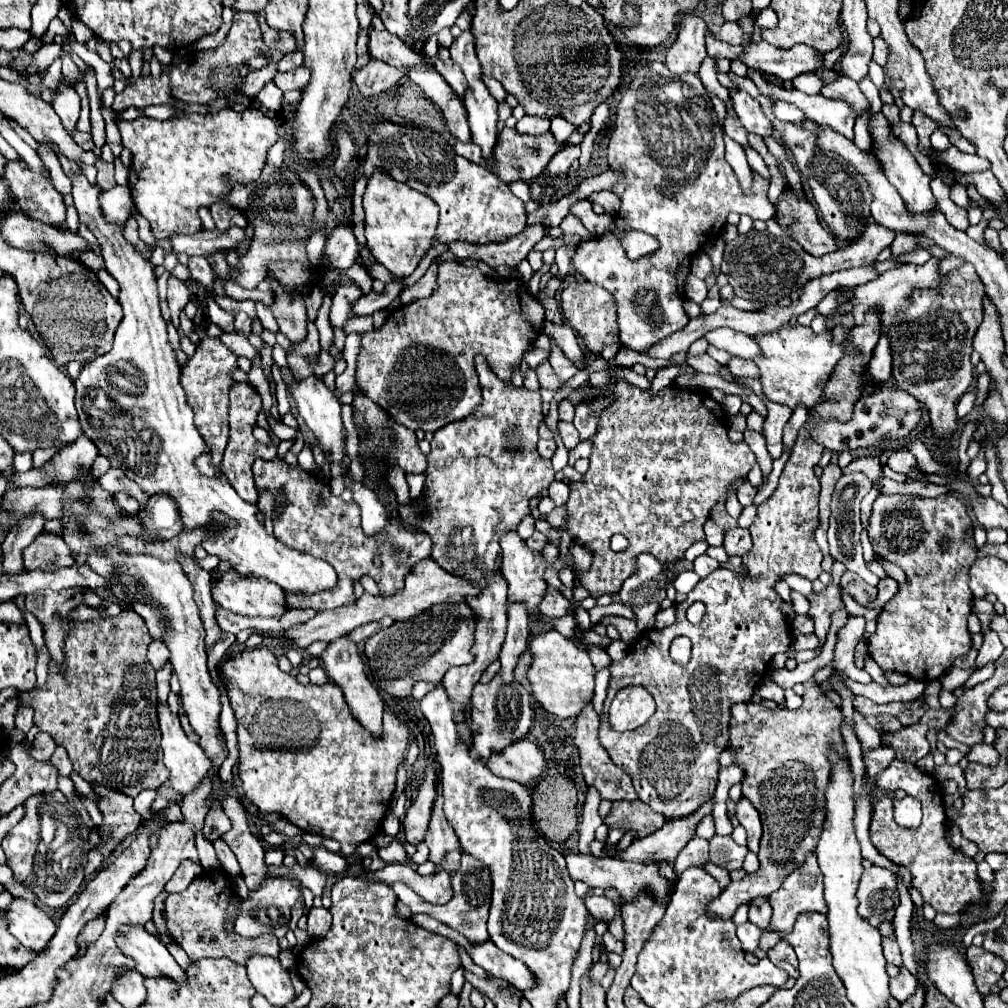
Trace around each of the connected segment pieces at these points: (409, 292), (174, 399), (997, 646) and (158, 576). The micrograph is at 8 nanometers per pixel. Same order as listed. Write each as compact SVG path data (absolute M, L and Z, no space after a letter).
M434 260L428 268L428 272L412 286L412 288L406 288L400 292L400 300L402 304L410 304L414 300L420 300L420 298L428 298L434 290L436 290L436 278L438 278L438 260Z
M72 174L70 180L78 218L98 238L106 270L120 284L118 302L124 308L124 318L116 330L112 350L86 362L80 376L74 380L76 410L84 434L96 444L100 456L108 458L112 468L124 470L140 488L150 494L168 494L174 498L184 530L208 526L214 512L234 520L236 526L220 530L216 538L204 538L202 546L208 554L228 560L242 576L252 574L266 578L276 582L284 592L316 594L320 590L332 590L336 586L336 572L328 562L312 558L310 554L286 546L276 536L270 536L258 518L256 504L244 502L222 474L208 478L196 470L194 460L200 454L210 454L210 448L194 426L194 412L180 384L180 364L168 344L166 322L158 306L154 270L124 238L124 224L104 220L98 202L102 188L90 184L84 174Z
M988 630L988 632L984 632L984 644L982 644L980 652L978 652L976 664L978 666L984 666L988 662L996 662L1002 652L1004 652L1004 646L1002 646L998 634L992 632L992 630Z
M92 486L92 506L86 502L68 502L62 510L64 524L64 542L72 550L72 556L78 564L88 564L96 574L110 582L108 590L126 606L144 618L148 624L152 640L164 640L170 648L170 664L182 686L182 706L184 712L200 736L200 746L208 756L220 752L218 738L218 718L220 718L220 692L214 686L204 650L204 624L198 614L198 606L192 598L194 590L186 572L178 562L160 562L148 554L124 554L116 542L124 536L134 536L142 542L156 542L150 534L144 532L138 514L128 514L118 506L112 492Z

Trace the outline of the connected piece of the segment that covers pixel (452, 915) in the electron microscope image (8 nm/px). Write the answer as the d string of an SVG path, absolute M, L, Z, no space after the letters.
M462 850L462 858L460 858L460 868L452 874L452 886L456 888L452 902L438 906L438 908L428 908L428 902L424 902L420 896L416 896L410 888L406 888L402 882L394 882L390 888L398 894L398 898L410 906L410 910L416 912L424 912L430 914L438 920L442 920L444 924L448 924L450 928L458 930L460 934L464 934L470 942L474 944L482 944L488 940L488 932L486 932L486 920L488 920L488 908L490 908L490 896L492 896L492 878L488 874L488 868L480 866L476 862L476 858L472 858L470 854L464 854Z

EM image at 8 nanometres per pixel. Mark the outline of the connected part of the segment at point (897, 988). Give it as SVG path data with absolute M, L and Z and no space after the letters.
M900 966L900 974L896 978L890 978L890 994L898 1002L904 1002L906 998L910 998L914 994L916 986L918 986L916 976L912 976L904 966Z

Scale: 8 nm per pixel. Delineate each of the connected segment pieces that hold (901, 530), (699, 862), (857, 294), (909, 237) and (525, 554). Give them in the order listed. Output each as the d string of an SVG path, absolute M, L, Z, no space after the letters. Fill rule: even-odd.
M880 494L874 500L868 526L872 548L880 558L900 566L906 578L912 578L908 590L906 582L898 584L898 592L882 608L878 616L878 628L868 640L868 654L882 670L894 670L922 682L936 680L946 674L948 668L952 668L952 662L958 656L964 656L970 650L972 640L966 628L966 620L972 612L970 602L974 596L968 588L968 568L978 558L974 536L968 536L968 530L972 528L974 524L968 508L958 496L944 494L936 498L920 498L912 494ZM940 538L948 538L948 548L940 546Z
M692 838L692 842L688 842L688 846L684 846L684 850L680 850L674 868L678 874L682 874L688 866L703 867L704 862L709 861L709 842L704 838Z
M930 258L926 264L922 266L916 266L916 264L902 264L900 268L892 268L888 272L884 272L882 276L870 280L868 284L862 284L862 286L856 286L852 290L844 290L844 292L830 292L818 306L816 310L824 316L832 314L840 304L838 304L838 296L840 294L846 294L846 296L854 296L854 300L850 302L852 304L852 316L854 316L854 326L858 326L860 322L864 322L864 314L870 310L870 308L878 308L882 310L882 332L888 330L892 318L898 314L898 310L902 308L902 302L906 304L906 294L910 294L914 288L940 288L942 286L942 276L938 274L938 258Z
M898 232L896 234L896 240L892 242L892 254L904 254L904 252L910 252L910 250L916 250L918 248L918 240L914 234L906 234L906 232Z
M502 534L502 574L508 580L508 602L526 602L528 612L538 612L538 604L544 598L546 562L540 552L530 550L516 534Z

